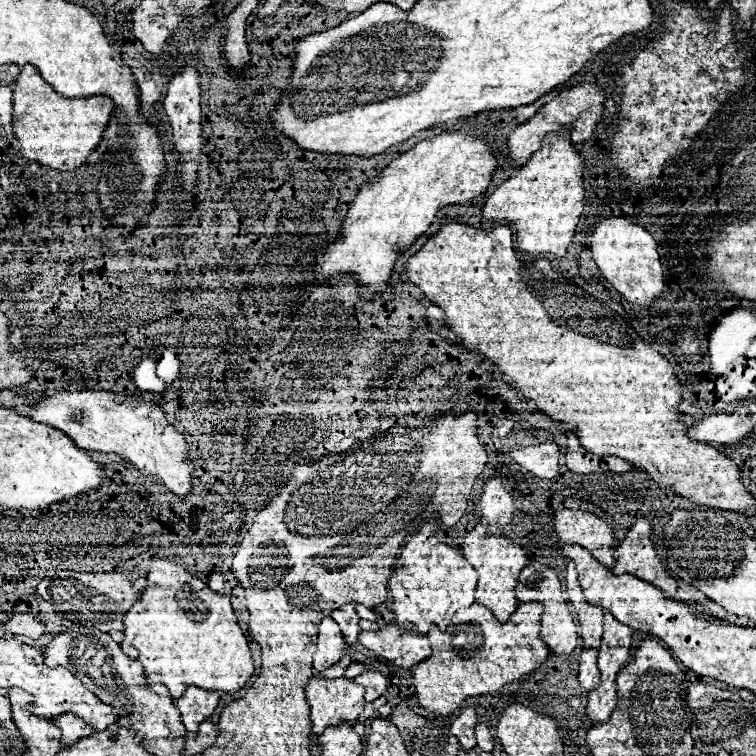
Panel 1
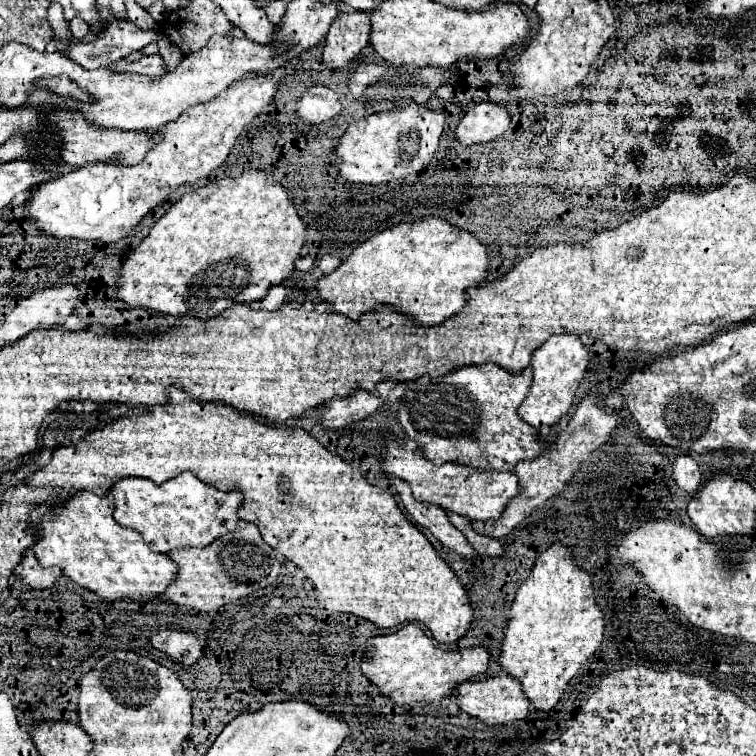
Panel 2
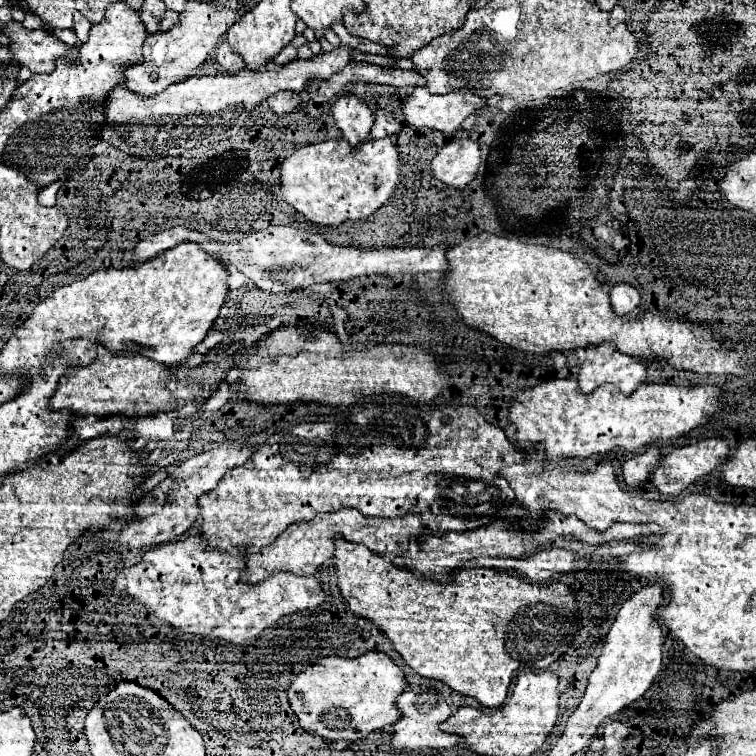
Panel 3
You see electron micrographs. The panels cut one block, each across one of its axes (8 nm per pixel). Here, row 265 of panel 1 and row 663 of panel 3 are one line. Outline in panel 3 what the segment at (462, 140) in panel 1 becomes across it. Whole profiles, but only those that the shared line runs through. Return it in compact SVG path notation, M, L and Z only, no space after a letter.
M364 652L358 658L340 658L340 656L326 656L320 662L312 664L306 672L300 672L290 688L288 688L288 700L292 710L296 712L300 726L308 732L314 732L322 736L324 740L358 740L364 738L372 730L382 730L388 726L394 726L400 718L396 698L408 688L404 672L394 664L390 656L384 652Z

